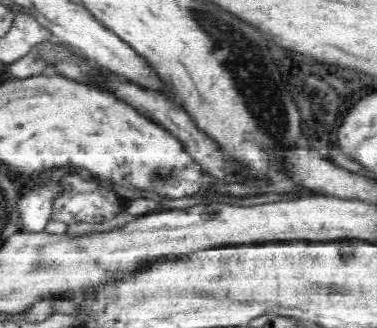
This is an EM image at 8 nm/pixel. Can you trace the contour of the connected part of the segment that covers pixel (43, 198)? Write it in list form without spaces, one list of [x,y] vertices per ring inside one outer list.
[[[46,182],[43,186],[34,186],[18,202],[18,212],[25,232],[43,232],[52,220],[54,198],[61,192],[57,182]]]

